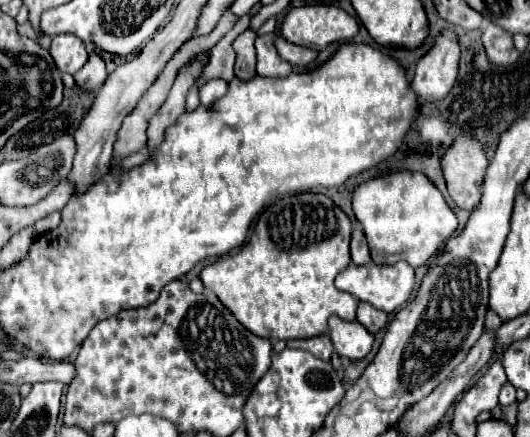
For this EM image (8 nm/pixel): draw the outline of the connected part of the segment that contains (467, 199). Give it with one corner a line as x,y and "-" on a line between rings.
461,134
441,160
441,170
447,182
449,196
463,210
475,210
481,200
481,184
489,160
485,146
473,134

